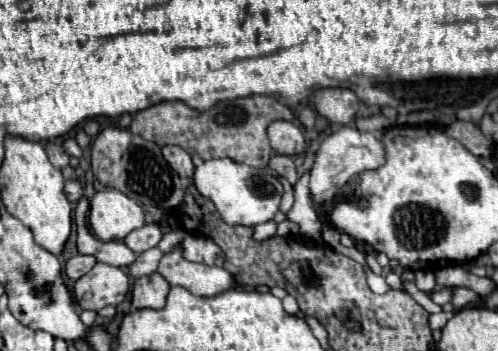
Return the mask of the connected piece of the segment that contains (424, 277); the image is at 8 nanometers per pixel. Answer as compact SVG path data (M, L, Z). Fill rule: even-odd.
M417 271L415 273L415 285L425 291L431 293L433 291L433 273L431 271Z

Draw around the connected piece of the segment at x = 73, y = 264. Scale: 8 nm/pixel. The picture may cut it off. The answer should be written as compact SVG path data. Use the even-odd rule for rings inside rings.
M75 255L65 263L65 277L71 279L71 281L77 281L85 273L89 273L93 265L95 265L95 257L91 257L91 255Z

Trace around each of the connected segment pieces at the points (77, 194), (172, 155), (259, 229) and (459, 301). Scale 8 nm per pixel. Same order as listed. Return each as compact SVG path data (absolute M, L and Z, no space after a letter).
M69 179L69 181L65 183L65 197L67 197L71 203L75 203L75 201L79 201L79 199L83 197L83 187L81 187L81 183L79 183L77 179Z
M165 145L165 147L163 147L163 157L165 157L165 161L179 173L179 177L181 177L183 181L191 181L191 179L193 179L195 165L193 165L193 161L191 161L191 155L189 155L185 149L181 149L181 147L177 147L177 145Z
M267 221L267 223L257 225L253 231L255 231L253 237L255 237L257 241L263 241L263 239L269 239L269 237L275 235L275 231L277 231L277 223L275 223L275 221Z
M453 287L453 291L451 291L451 303L453 303L455 309L461 309L461 307L465 307L467 303L477 301L477 299L479 299L479 295L473 293L473 291L467 289L467 287Z

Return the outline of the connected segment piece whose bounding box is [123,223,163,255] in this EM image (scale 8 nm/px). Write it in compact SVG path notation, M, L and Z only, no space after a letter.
M151 223L151 225L145 225L145 227L137 229L137 231L131 231L131 233L123 239L123 243L125 243L133 253L139 255L139 253L155 247L161 237L163 237L161 227L159 227L157 223Z

